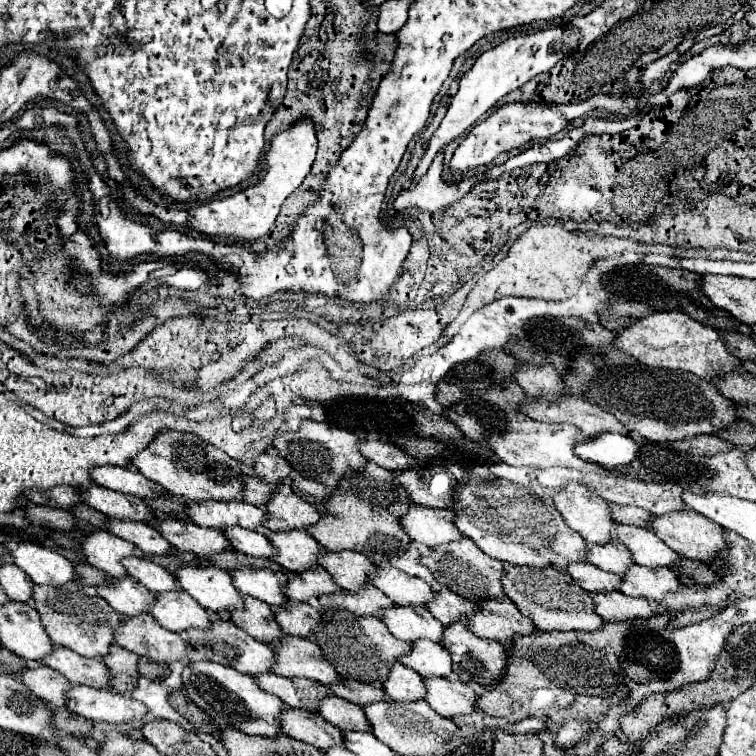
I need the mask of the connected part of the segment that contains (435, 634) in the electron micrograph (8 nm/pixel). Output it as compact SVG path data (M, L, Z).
M394 607L384 613L382 621L390 633L402 641L414 643L418 639L428 639L434 643L444 643L444 625L434 619L426 607Z

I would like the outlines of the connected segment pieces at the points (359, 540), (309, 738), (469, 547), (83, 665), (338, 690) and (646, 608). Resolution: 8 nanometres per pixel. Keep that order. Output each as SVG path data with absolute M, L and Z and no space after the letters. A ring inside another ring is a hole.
M370 461L362 473L344 475L344 479L334 489L332 497L326 503L328 513L324 515L324 519L320 519L320 523L316 523L316 527L310 527L308 533L328 551L358 551L358 553L366 555L368 559L372 559L374 563L390 565L390 557L398 555L412 543L406 529L402 527L402 517L408 513L408 509L412 505L414 505L414 501L410 499L408 491L396 481L396 475Z
M284 711L284 733L292 739L308 743L318 749L344 747L344 733L338 727L332 727L324 717L310 711Z
M464 537L462 541L456 543L446 543L440 547L432 549L430 557L422 557L420 559L422 565L426 565L434 577L446 585L452 593L464 597L464 599L472 599L472 601L484 601L484 599L506 599L506 593L500 585L502 577L504 577L504 565L496 559L490 559L486 553L480 551L480 547Z
M54 647L52 655L48 655L44 665L60 671L66 679L70 679L70 683L88 685L94 689L110 687L112 673L102 659L86 659L66 647Z
M342 679L336 687L330 687L330 689L334 695L346 701L352 701L360 707L366 707L376 701L388 701L388 695L382 685L368 685L368 683L360 683L354 679Z
M612 591L608 595L594 595L596 613L608 621L630 621L630 619L650 619L656 615L652 605L646 599L628 597L624 593Z

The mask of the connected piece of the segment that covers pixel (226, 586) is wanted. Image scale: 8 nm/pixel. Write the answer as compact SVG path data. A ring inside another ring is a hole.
M180 567L176 573L182 589L190 593L202 607L212 611L244 609L244 597L234 587L228 571L216 567Z

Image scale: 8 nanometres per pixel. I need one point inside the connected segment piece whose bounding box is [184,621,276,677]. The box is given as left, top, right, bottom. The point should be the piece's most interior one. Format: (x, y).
(225, 644)

